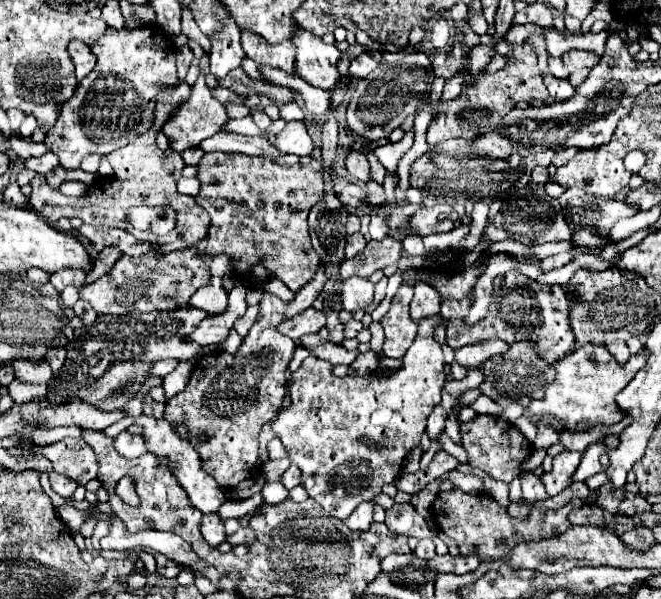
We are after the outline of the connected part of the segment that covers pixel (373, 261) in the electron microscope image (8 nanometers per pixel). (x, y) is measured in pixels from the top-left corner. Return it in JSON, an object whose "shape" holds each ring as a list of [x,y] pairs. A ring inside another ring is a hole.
{"shape":[[[385,237],[381,241],[369,241],[365,251],[353,259],[345,259],[341,263],[341,277],[347,279],[351,275],[369,277],[373,271],[383,269],[399,259],[401,243],[393,237]]]}

